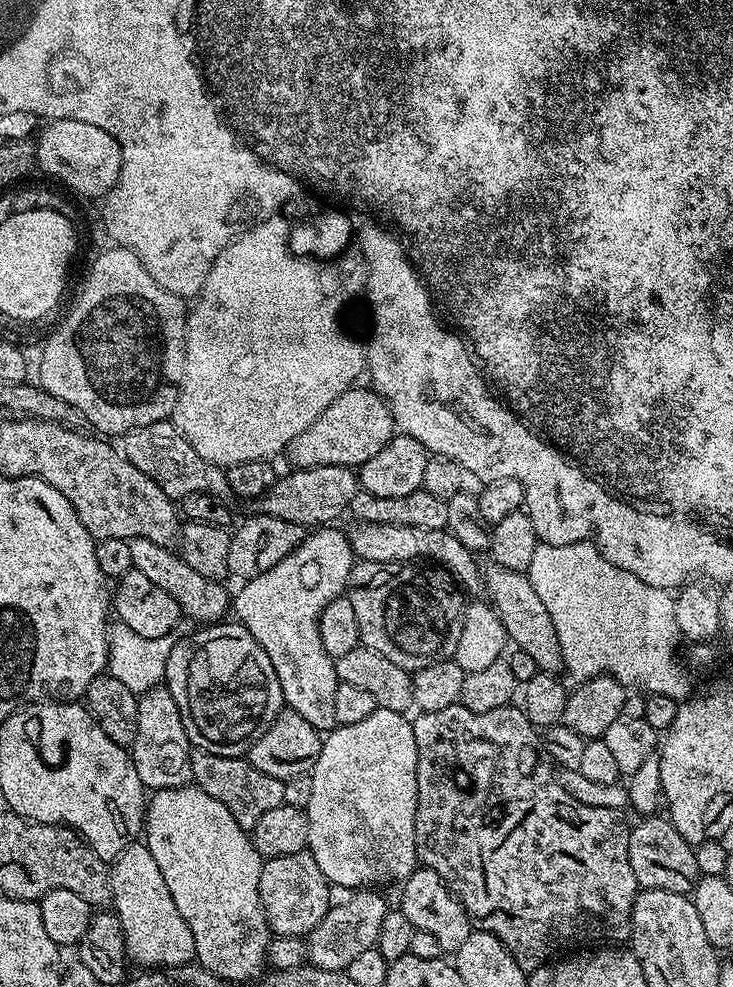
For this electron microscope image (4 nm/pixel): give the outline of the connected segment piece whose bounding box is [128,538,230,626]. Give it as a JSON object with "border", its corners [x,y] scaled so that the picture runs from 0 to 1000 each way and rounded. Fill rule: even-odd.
{"border":[[[183,545],[175,548],[177,553],[177,569],[181,575],[188,576],[205,590],[213,591],[218,597],[226,598],[237,610],[243,610],[247,621],[262,628],[273,628],[274,633],[282,634],[291,630],[300,630],[307,627],[306,624],[314,620],[314,600],[304,595],[307,594],[299,588],[280,586],[278,583],[270,582],[252,569],[251,564],[244,558],[236,557],[228,551],[205,549],[205,545]]]}

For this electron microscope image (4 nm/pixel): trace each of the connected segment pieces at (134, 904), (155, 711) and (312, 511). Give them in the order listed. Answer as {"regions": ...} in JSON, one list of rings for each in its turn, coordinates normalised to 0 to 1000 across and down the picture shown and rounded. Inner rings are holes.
{"regions":[[[[201,854],[172,857],[172,861],[151,872],[150,882],[150,920],[166,938],[176,974],[181,978],[192,977],[196,983],[235,983],[229,981],[263,976],[267,968],[265,946],[259,946],[254,930],[243,926],[243,918],[237,918],[237,910],[232,910],[232,902],[226,899],[226,890],[221,890],[221,881],[216,881],[216,873],[210,873]]],[[[214,695],[188,705],[188,744],[183,748],[177,765],[183,772],[183,780],[188,780],[188,788],[194,788],[198,799],[250,798],[262,790],[262,760],[256,745],[248,736],[248,723],[243,711],[237,711],[237,703],[232,703],[228,695]]],[[[434,472],[407,474],[383,481],[363,501],[348,504],[351,520],[385,525],[385,529],[401,529],[411,533],[447,533],[464,522],[475,519],[477,509],[488,497],[488,482],[472,472]]]]}

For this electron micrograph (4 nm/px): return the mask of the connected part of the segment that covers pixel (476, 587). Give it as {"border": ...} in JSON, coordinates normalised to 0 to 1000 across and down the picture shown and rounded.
{"border":[[[487,530],[482,539],[473,540],[480,550],[480,561],[487,568],[503,567],[523,571],[548,571],[568,569],[577,565],[593,569],[617,583],[618,588],[628,593],[634,601],[655,600],[658,596],[658,575],[649,572],[647,560],[619,541],[604,535],[598,537],[576,537],[576,533],[543,533],[542,531],[494,531]]]}

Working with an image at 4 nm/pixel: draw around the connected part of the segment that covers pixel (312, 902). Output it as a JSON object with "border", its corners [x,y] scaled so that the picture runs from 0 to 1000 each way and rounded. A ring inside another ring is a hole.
{"border":[[[419,861],[364,868],[355,877],[352,906],[367,945],[419,950],[447,925],[447,898],[447,891],[434,881],[434,873],[428,873]]]}

